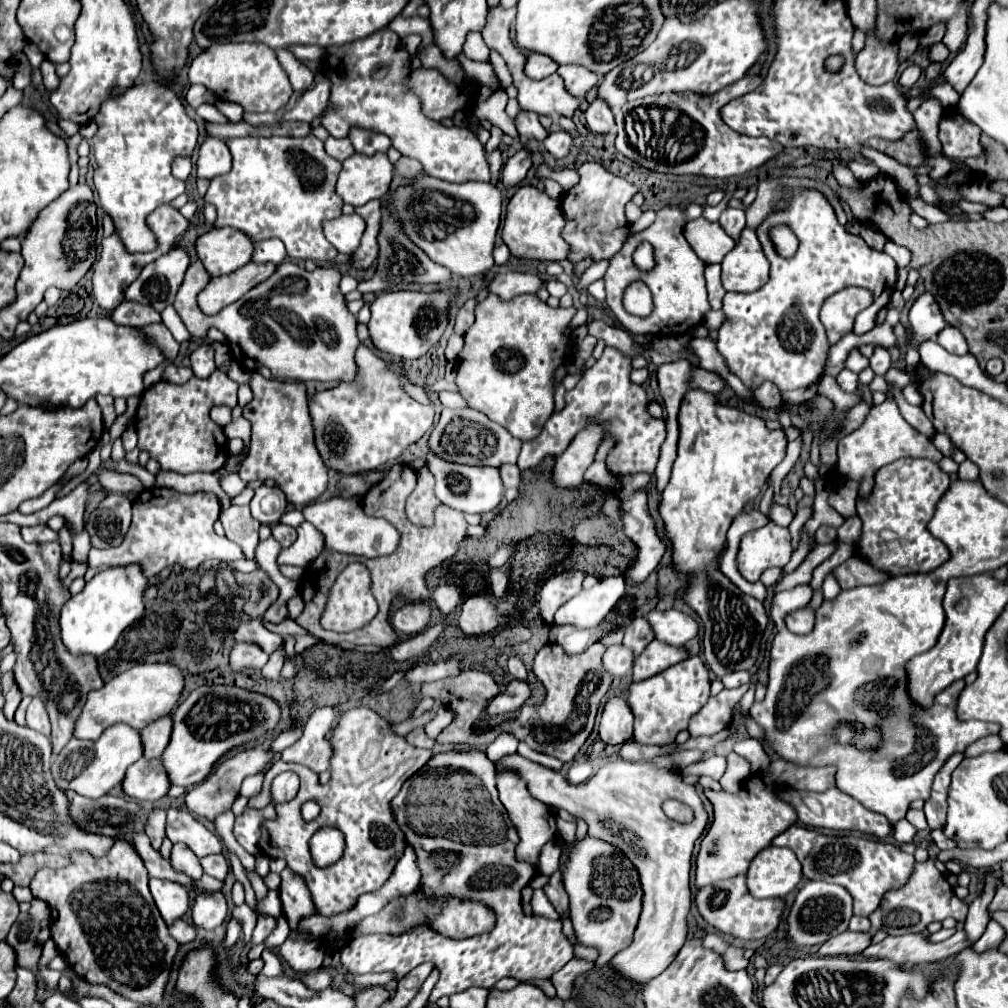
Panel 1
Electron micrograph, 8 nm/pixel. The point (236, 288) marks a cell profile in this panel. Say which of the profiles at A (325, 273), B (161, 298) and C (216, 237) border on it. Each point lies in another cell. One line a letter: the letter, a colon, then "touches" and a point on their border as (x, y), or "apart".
A: touches (232, 302)
B: apart
C: touches (230, 272)

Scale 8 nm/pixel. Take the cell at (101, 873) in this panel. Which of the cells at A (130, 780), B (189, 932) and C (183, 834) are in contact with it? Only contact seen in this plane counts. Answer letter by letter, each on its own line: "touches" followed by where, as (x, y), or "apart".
A: apart
B: touches (172, 936)
C: apart

